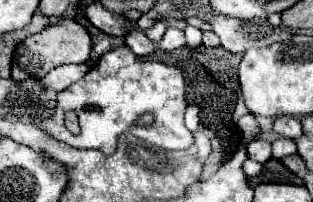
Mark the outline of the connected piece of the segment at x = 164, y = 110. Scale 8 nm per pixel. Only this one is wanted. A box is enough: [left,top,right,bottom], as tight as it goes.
[40,47,192,153]

